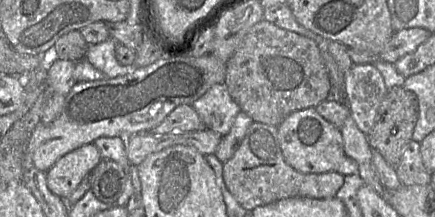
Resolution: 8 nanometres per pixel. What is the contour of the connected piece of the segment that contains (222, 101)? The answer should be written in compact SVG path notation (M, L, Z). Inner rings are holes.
M224 83L212 86L192 107L198 113L205 129L222 137L230 132L236 116L241 112Z

